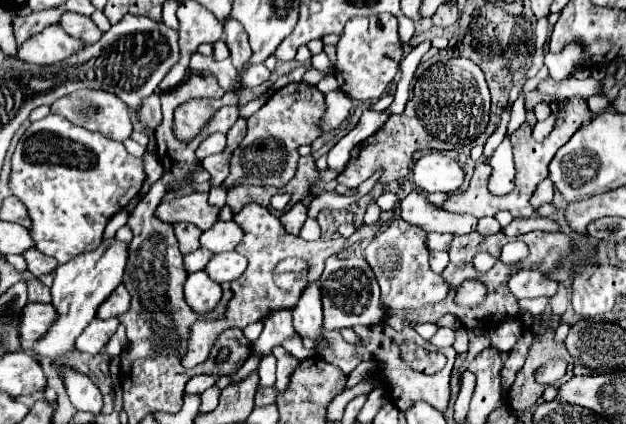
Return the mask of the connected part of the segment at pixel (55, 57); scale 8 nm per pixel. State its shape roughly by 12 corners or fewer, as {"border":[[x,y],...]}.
{"border":[[54,24],[18,48],[18,60],[50,66],[86,48]]}

